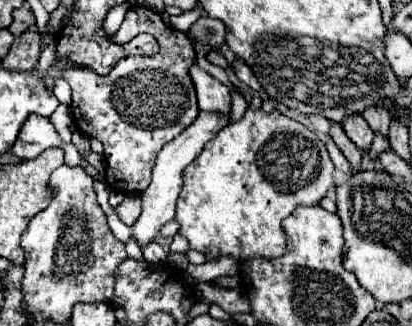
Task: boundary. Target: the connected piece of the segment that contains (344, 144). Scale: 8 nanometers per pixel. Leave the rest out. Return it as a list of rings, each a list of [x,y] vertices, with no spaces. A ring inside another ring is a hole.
[[[332,122],[332,126],[330,126],[330,136],[332,136],[332,140],[336,142],[336,146],[342,150],[342,154],[346,156],[346,160],[352,164],[352,170],[354,170],[354,172],[360,172],[360,170],[362,170],[362,150],[358,150],[358,148],[354,146],[354,142],[344,134],[344,130],[342,130],[340,124],[334,124],[334,122]]]

